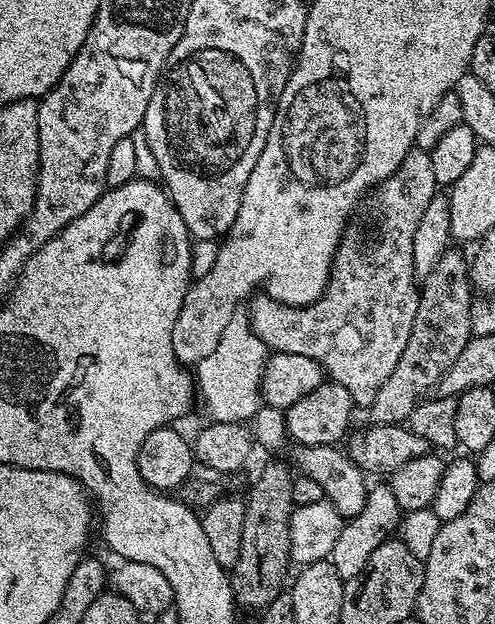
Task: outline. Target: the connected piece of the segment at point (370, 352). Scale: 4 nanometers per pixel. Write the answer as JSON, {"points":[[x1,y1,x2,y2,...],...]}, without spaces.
{"points":[[413,149,410,153,406,153,402,165,398,165,398,169,394,169,394,173,390,173,390,177,386,177,376,187,372,188,360,200,356,210,353,211,351,219,344,226,344,232,340,238,338,249,331,252,332,268,330,269,326,289,317,297,315,303,305,307,287,307,263,293,253,294,247,300,246,305,248,305,248,308,246,308,246,314,248,324,254,329,257,337,272,351,298,353,301,357,310,357,314,361,318,361,318,365,324,370,325,376,331,382,343,385,350,392,353,404,360,406,361,403,364,409,371,408,374,395,378,393,382,381,386,381,386,377,390,377,390,373,394,370,394,365,398,365,398,357,402,357,402,349,406,349,406,341,410,341,410,329,414,329,414,313,418,313,418,301,420,300,420,289,414,273,414,229,418,229,418,220,421,219,422,213,426,210,426,205,430,205,430,201,437,193,438,185,434,181,434,168,430,166,429,152]]}

